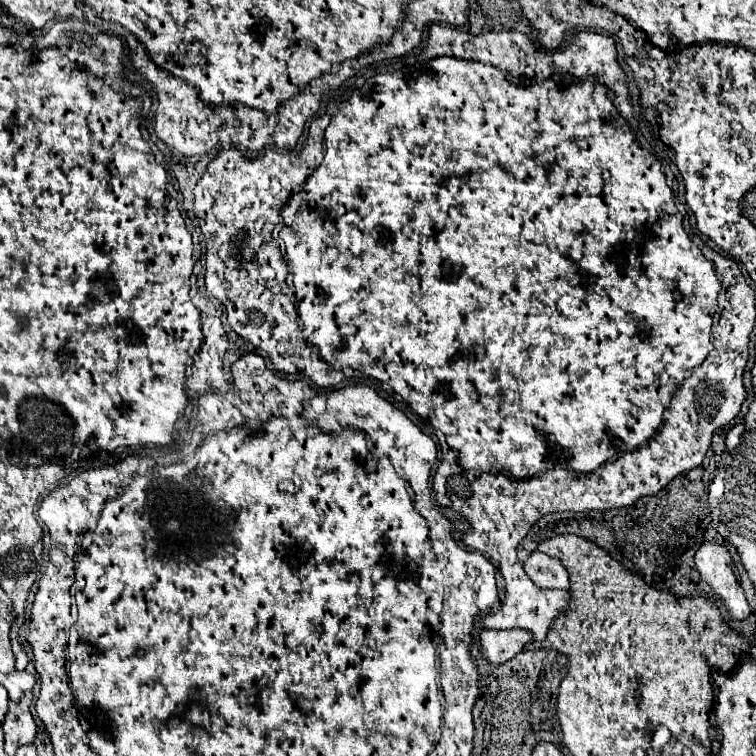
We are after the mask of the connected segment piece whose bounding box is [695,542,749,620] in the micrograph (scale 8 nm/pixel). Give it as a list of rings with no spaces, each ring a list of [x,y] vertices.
[[[703,542],[695,552],[695,564],[701,578],[725,602],[731,616],[743,620],[749,614],[749,604],[729,550],[717,542]]]

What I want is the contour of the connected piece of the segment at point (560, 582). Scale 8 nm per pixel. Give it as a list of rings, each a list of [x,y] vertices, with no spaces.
[[[535,550],[525,562],[525,572],[539,588],[569,590],[567,568],[561,564],[561,560],[553,556],[545,556],[539,550]]]

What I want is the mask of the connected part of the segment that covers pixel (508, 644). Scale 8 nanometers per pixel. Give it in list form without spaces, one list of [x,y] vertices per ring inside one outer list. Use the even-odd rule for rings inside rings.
[[[509,628],[509,630],[483,630],[481,632],[481,650],[491,664],[501,664],[515,658],[525,644],[533,642],[533,636],[523,628]]]

